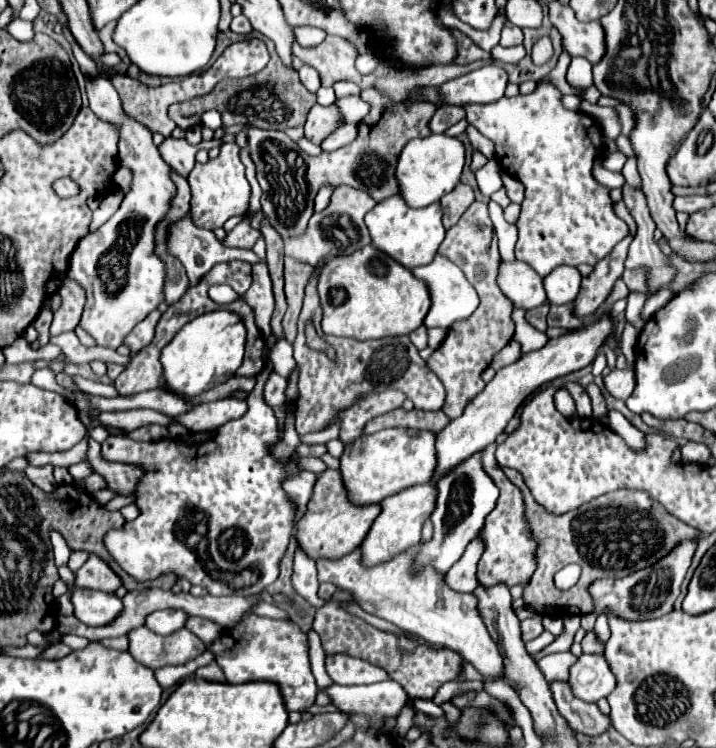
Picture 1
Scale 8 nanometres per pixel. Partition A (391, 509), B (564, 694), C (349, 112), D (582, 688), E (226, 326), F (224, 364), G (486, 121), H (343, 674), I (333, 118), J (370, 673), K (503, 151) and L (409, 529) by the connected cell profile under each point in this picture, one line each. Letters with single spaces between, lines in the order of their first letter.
A L
B
C
D
E F
G K
H J
I

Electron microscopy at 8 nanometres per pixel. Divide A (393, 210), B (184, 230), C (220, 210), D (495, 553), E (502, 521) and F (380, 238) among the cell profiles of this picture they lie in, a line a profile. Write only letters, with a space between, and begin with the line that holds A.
A F
B
C
D E

